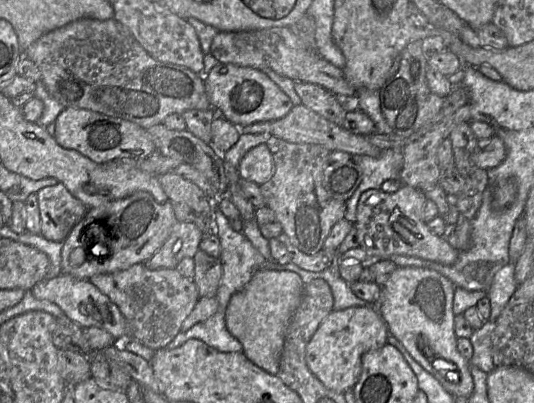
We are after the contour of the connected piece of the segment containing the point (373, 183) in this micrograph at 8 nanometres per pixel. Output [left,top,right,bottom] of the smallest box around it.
[344,147,404,222]

